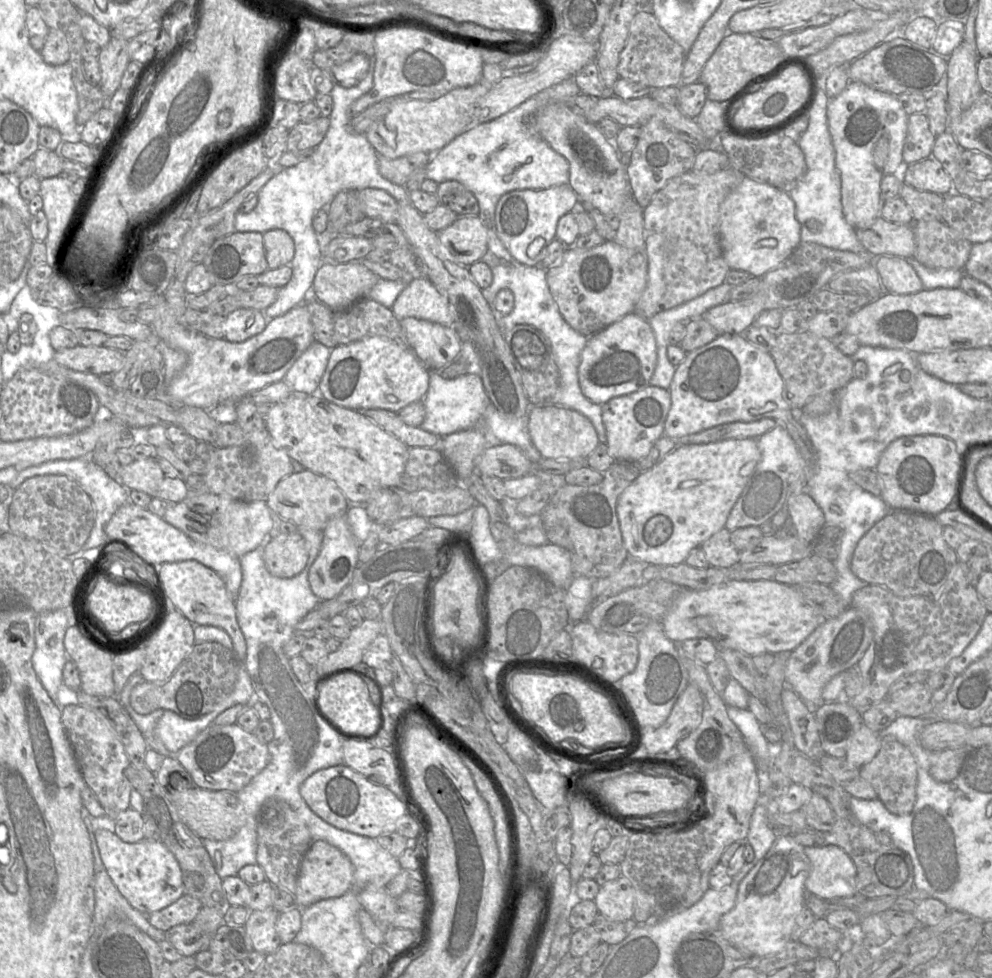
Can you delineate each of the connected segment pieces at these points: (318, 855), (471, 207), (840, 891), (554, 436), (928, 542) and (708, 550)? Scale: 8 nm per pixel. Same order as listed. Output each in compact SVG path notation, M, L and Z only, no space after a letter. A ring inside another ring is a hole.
M323 840L314 841L305 853L294 894L298 908L305 908L320 900L340 897L354 887L354 867L338 848Z
M449 180L440 183L435 194L441 205L451 209L459 217L479 214L480 208L476 197L458 181Z
M835 845L808 846L804 847L804 852L810 861L810 872L805 881L806 893L822 899L845 898L857 894L856 866L843 849Z
M555 404L534 405L530 408L528 432L542 458L585 460L600 444L596 430L587 417Z
M892 510L860 539L851 570L867 584L883 586L902 598L933 596L944 587L958 562L957 552L945 541L943 530L934 516Z
M723 527L702 543L709 566L728 568L739 562L740 551L731 542L730 532Z

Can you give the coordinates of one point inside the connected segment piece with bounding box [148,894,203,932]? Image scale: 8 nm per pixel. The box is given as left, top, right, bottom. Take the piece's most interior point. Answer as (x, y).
(183, 911)

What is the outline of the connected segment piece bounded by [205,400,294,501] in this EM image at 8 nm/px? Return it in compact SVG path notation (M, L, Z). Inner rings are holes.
M251 400L236 403L237 421L244 432L241 445L216 448L206 464L205 483L209 492L242 501L266 501L284 477L292 474L292 459L274 446L264 416Z

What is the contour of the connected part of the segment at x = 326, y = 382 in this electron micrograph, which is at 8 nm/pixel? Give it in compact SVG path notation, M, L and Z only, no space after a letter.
M371 336L331 349L318 395L345 408L385 409L397 413L424 398L428 391L430 373L431 370L413 351L388 338Z

